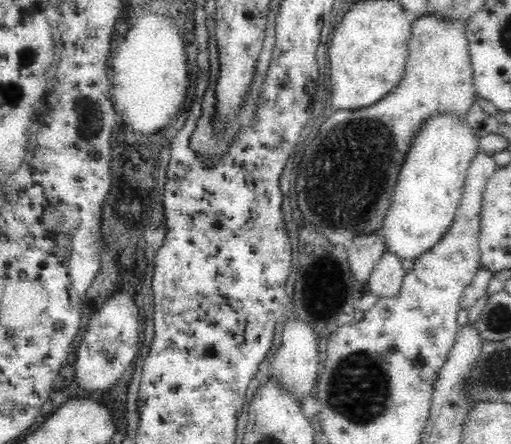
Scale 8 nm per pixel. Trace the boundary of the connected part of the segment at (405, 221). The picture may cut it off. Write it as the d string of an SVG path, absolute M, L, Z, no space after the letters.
M445 115L435 116L427 121L417 133L417 137L413 139L413 145L405 157L405 163L401 167L394 187L392 203L381 229L376 231L384 239L386 251L398 261L417 261L429 249L432 249L433 245L437 245L441 237L449 231L460 204L469 162L479 150L478 139L479 137L465 119L459 121L456 117Z

